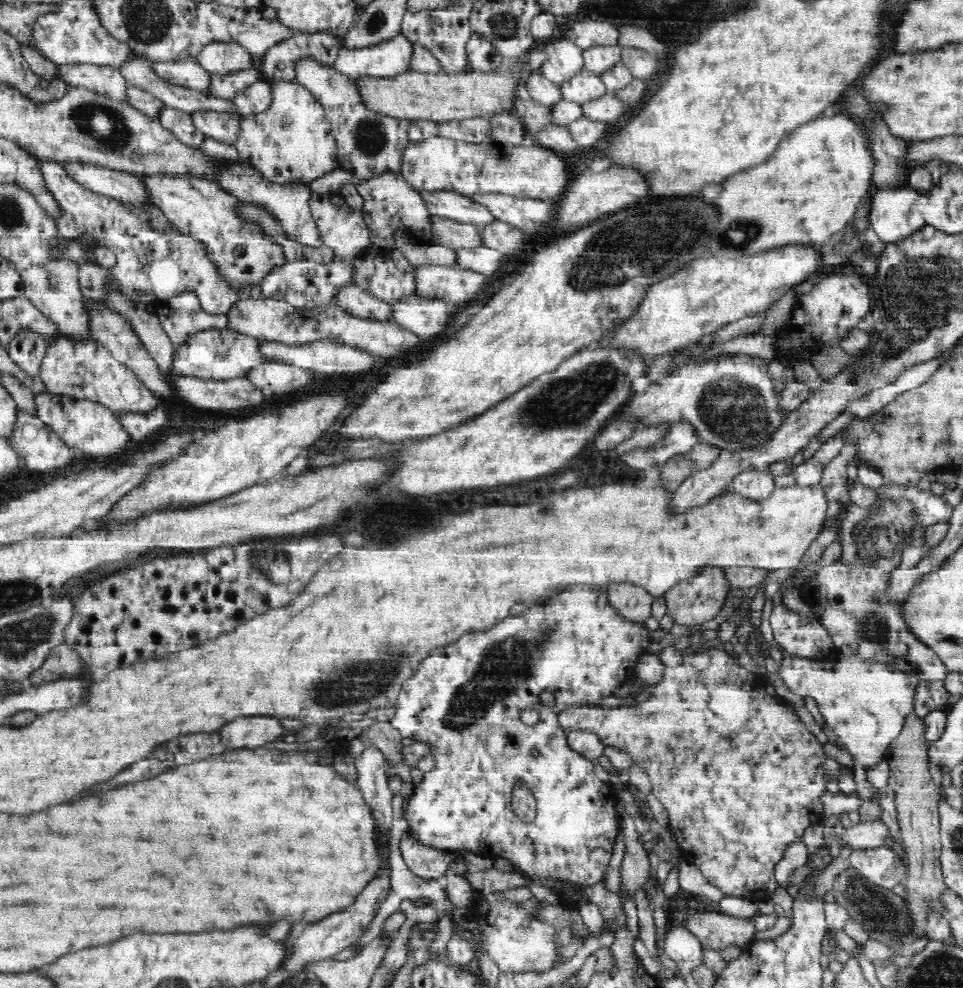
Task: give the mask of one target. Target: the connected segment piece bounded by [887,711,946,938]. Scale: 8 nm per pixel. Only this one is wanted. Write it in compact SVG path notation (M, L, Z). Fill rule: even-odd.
M914 711L904 716L904 726L898 736L890 743L888 750L888 765L890 780L888 784L895 791L896 820L900 830L902 848L905 852L907 878L904 885L907 888L908 903L912 909L914 938L926 935L926 916L937 910L943 912L938 895L946 886L941 862L941 834L939 802L941 789L934 784L930 777L926 751L925 720Z

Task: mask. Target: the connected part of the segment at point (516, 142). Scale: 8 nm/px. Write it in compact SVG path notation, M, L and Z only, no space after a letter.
M518 114L499 115L490 120L494 137L498 143L514 147L522 147L525 144L536 145L534 139L526 136L528 130Z

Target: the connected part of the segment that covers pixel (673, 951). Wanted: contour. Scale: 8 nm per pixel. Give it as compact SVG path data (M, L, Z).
M688 927L670 930L666 934L666 946L663 946L665 954L688 972L703 964L703 948L700 939Z

